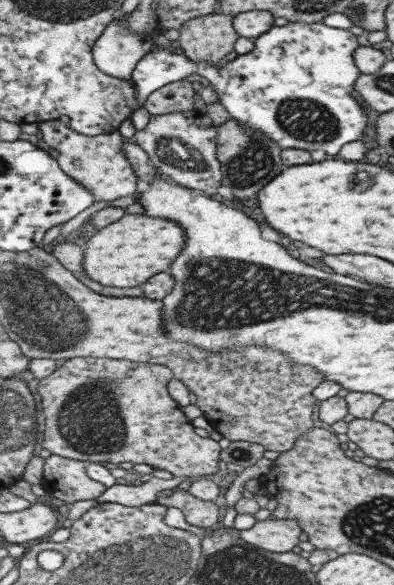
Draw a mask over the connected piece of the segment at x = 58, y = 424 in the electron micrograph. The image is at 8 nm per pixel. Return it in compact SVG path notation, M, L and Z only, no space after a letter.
M76 357L59 363L58 367L52 374L46 378L40 379L38 384L38 394L42 396L42 406L44 407L45 431L43 448L49 450L51 454L62 456L64 458L78 459L87 462L103 463L110 466L117 466L121 462L132 462L133 464L150 464L153 468L162 468L168 470L174 477L199 477L212 475L218 472L218 462L220 461L220 452L224 442L218 442L210 437L200 437L194 431L191 420L182 413L181 407L176 400L173 400L166 388L168 382L172 380L173 374L170 368L161 364L132 362L130 360L116 360L109 358L94 357Z

